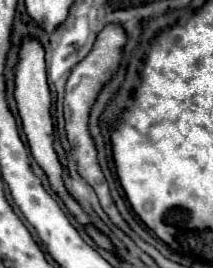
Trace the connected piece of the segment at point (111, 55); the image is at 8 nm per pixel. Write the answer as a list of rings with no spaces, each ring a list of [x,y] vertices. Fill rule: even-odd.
[[[110,24],[106,26],[100,34],[98,34],[98,40],[94,44],[94,50],[72,70],[68,82],[66,82],[66,92],[64,92],[64,120],[66,120],[66,136],[68,136],[68,142],[70,142],[70,150],[72,150],[72,156],[76,160],[76,170],[78,174],[94,188],[98,200],[100,200],[100,206],[102,210],[108,214],[108,218],[114,222],[114,226],[118,226],[120,230],[124,230],[126,234],[132,234],[130,228],[126,226],[126,222],[122,220],[122,216],[118,214],[112,198],[110,198],[110,192],[108,192],[108,184],[104,180],[104,174],[100,172],[100,166],[98,166],[98,160],[96,160],[96,148],[94,148],[94,142],[92,142],[92,136],[88,134],[88,114],[90,114],[90,108],[100,92],[100,88],[110,80],[110,76],[114,74],[118,62],[120,62],[120,52],[122,52],[122,46],[126,42],[126,34],[122,30],[122,26],[116,26],[116,24]]]

